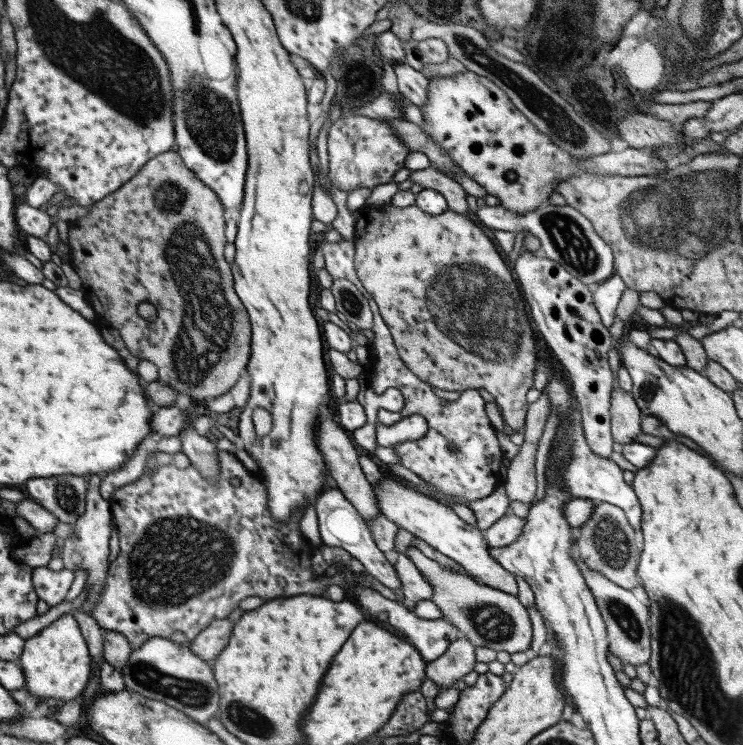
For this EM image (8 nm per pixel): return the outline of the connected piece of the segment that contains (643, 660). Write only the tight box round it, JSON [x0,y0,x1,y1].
[573,554,651,666]

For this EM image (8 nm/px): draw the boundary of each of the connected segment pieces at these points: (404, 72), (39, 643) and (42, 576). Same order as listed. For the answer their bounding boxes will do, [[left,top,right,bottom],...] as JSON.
[[393,64,429,108],[19,612,91,700],[31,568,75,608]]

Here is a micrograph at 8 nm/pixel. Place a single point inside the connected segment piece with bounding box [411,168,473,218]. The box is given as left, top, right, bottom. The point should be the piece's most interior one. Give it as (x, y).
(429, 179)

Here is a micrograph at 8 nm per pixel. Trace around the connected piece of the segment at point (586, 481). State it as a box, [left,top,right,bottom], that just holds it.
[563,400,643,540]

